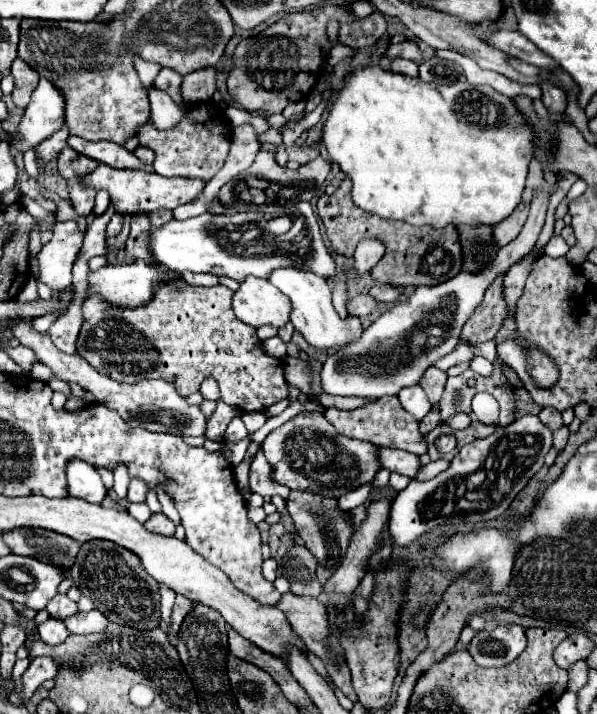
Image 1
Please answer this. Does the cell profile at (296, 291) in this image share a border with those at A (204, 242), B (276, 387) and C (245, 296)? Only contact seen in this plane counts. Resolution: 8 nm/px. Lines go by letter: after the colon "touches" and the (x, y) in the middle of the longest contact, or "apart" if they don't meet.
A: touches (301, 269)
B: apart
C: touches (284, 296)

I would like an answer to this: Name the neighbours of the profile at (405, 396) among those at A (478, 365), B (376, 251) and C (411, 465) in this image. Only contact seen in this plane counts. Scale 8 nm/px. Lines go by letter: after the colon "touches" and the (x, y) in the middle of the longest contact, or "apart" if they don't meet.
A: apart
B: apart
C: apart

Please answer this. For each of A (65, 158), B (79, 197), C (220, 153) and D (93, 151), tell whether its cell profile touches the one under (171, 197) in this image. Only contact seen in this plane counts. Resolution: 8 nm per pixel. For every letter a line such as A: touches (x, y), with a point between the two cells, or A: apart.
A: touches (91, 171)
B: touches (87, 185)
C: touches (180, 176)
D: touches (108, 165)

